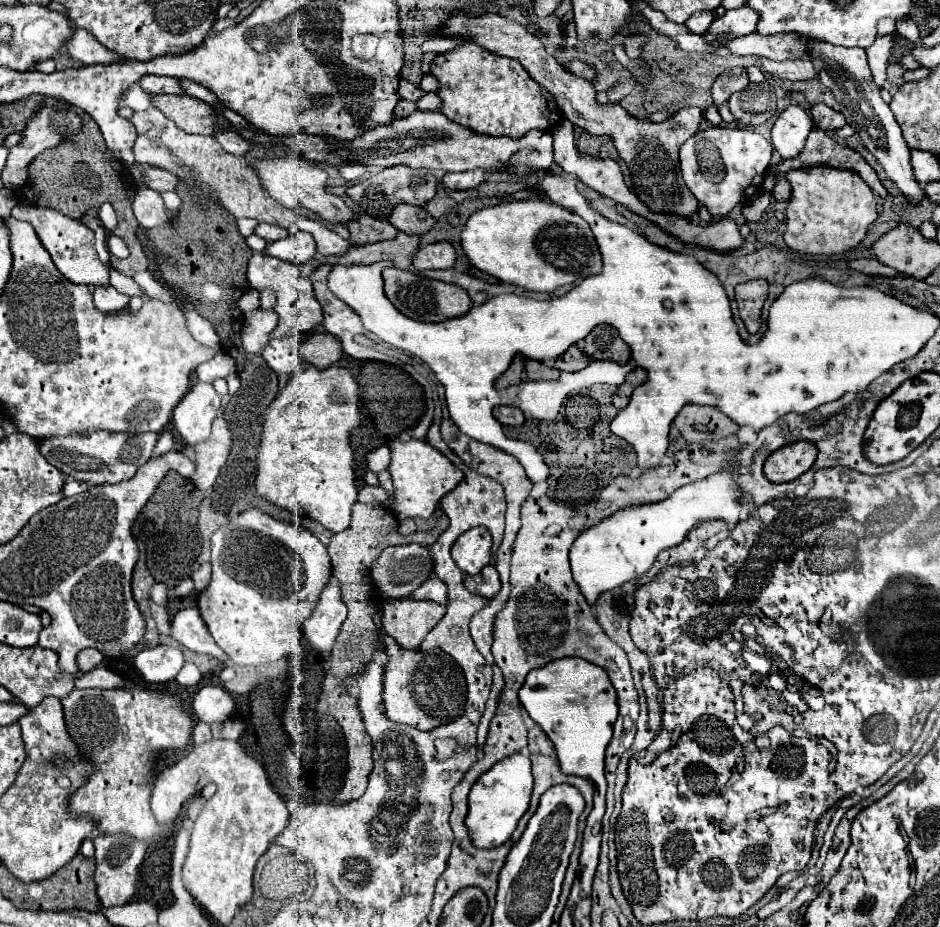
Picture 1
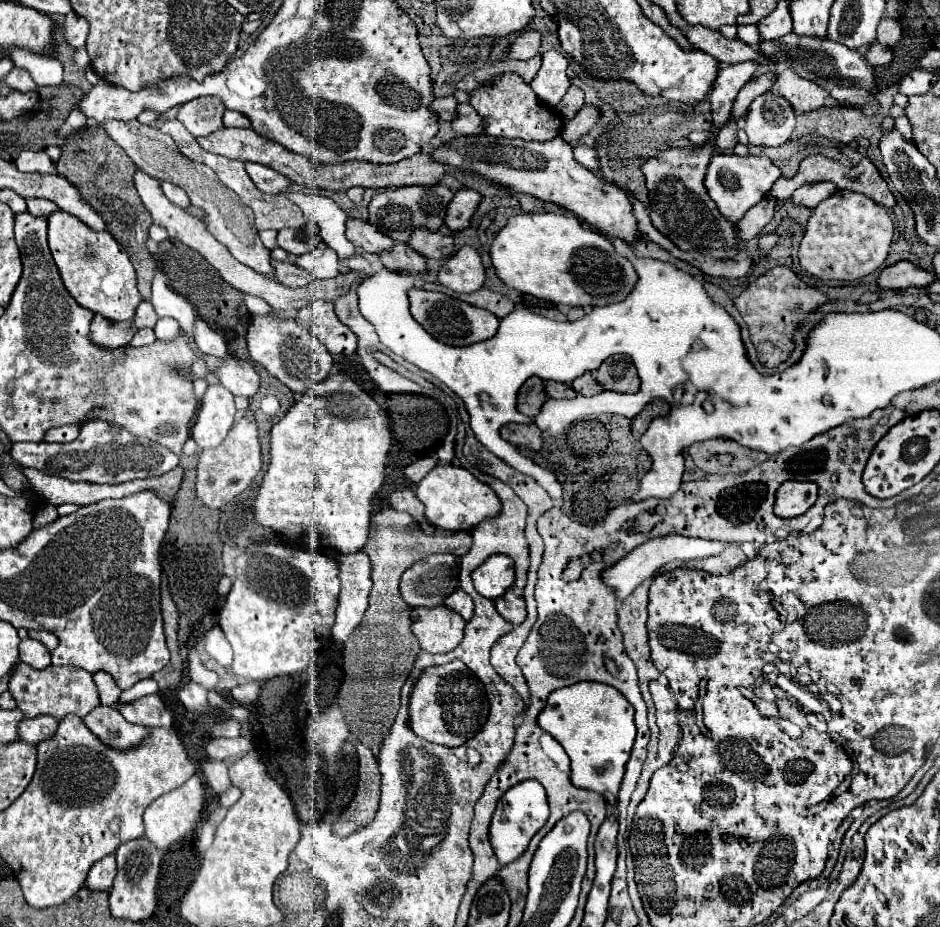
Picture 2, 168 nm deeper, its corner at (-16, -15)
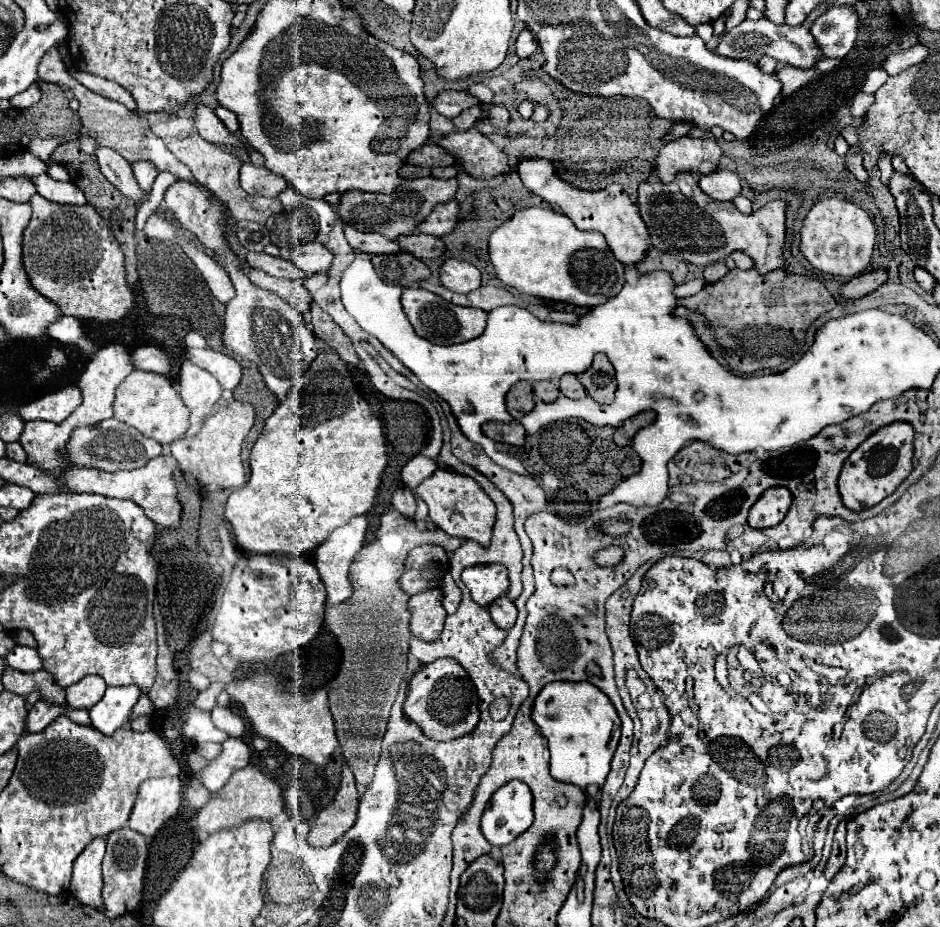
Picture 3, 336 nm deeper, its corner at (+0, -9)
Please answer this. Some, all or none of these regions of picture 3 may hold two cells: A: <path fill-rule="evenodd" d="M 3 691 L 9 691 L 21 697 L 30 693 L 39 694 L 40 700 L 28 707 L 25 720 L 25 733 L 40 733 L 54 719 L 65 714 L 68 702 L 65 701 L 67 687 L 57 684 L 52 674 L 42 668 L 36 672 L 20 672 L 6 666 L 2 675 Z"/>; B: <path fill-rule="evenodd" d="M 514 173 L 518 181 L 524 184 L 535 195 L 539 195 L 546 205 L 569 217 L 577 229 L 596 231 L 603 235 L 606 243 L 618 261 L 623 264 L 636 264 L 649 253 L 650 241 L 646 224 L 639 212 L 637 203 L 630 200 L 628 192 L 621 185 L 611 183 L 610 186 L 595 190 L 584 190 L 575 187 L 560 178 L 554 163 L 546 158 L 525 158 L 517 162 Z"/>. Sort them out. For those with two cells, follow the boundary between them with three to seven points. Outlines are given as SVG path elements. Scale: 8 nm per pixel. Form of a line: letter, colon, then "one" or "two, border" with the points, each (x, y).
A: two, border (40, 700), (43, 699), (52, 704), (59, 704), (64, 708)
B: one

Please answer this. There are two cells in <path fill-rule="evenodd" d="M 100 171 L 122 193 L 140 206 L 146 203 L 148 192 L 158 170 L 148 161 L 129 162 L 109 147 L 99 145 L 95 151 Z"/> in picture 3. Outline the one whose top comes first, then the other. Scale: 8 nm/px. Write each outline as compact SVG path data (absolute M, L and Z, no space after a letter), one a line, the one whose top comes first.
M99 145L95 151L100 171L122 193L140 206L146 203L148 193L140 188L132 171L131 162L109 147Z
M136 161L131 162L131 167L140 188L147 193L151 191L151 185L154 183L156 176L159 175L154 165L148 161Z

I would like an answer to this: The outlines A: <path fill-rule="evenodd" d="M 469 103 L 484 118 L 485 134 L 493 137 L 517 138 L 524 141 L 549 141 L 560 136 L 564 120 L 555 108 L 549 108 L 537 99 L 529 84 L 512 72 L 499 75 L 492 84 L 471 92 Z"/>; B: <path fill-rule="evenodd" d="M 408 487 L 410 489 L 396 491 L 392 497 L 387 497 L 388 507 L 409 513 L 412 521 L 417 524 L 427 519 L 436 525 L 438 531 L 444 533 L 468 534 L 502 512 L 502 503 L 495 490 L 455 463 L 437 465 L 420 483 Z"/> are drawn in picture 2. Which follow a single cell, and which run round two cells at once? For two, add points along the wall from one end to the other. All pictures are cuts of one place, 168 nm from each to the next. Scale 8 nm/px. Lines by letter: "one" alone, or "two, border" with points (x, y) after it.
A: one
B: two, border (414, 487), (417, 498), (424, 506), (425, 518)

